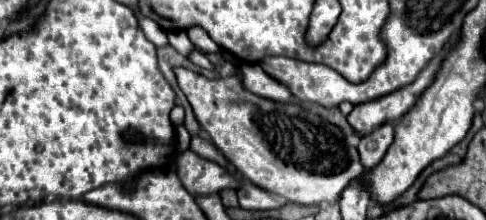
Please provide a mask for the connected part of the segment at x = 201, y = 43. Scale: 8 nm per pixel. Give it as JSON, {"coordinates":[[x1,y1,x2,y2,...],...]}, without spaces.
{"coordinates":[[190,26,190,28,186,30,186,34,188,34,190,42,196,46,196,50,200,50,200,52,218,52,218,50,220,50,220,46,206,34,204,28]]}

